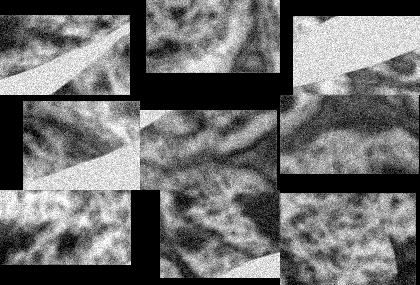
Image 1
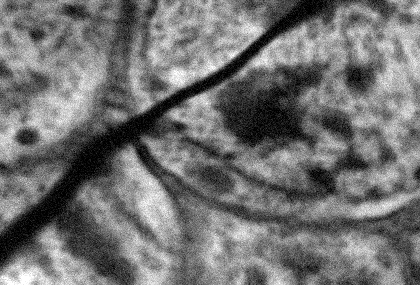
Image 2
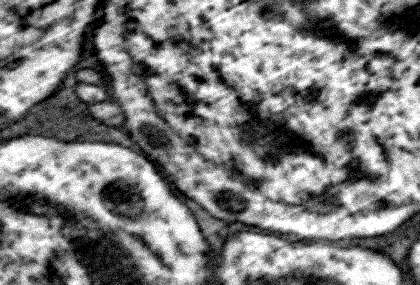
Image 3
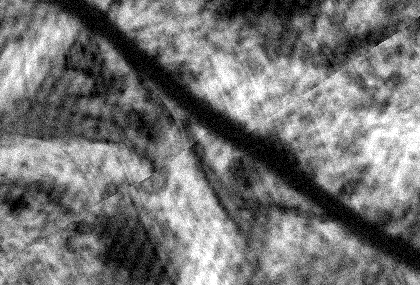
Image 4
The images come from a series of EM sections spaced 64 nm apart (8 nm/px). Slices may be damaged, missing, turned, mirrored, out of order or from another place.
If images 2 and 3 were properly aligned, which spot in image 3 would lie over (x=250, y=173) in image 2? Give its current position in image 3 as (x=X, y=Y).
(x=273, y=193)

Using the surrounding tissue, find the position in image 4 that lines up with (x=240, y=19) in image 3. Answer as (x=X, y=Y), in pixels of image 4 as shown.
(x=213, y=36)

